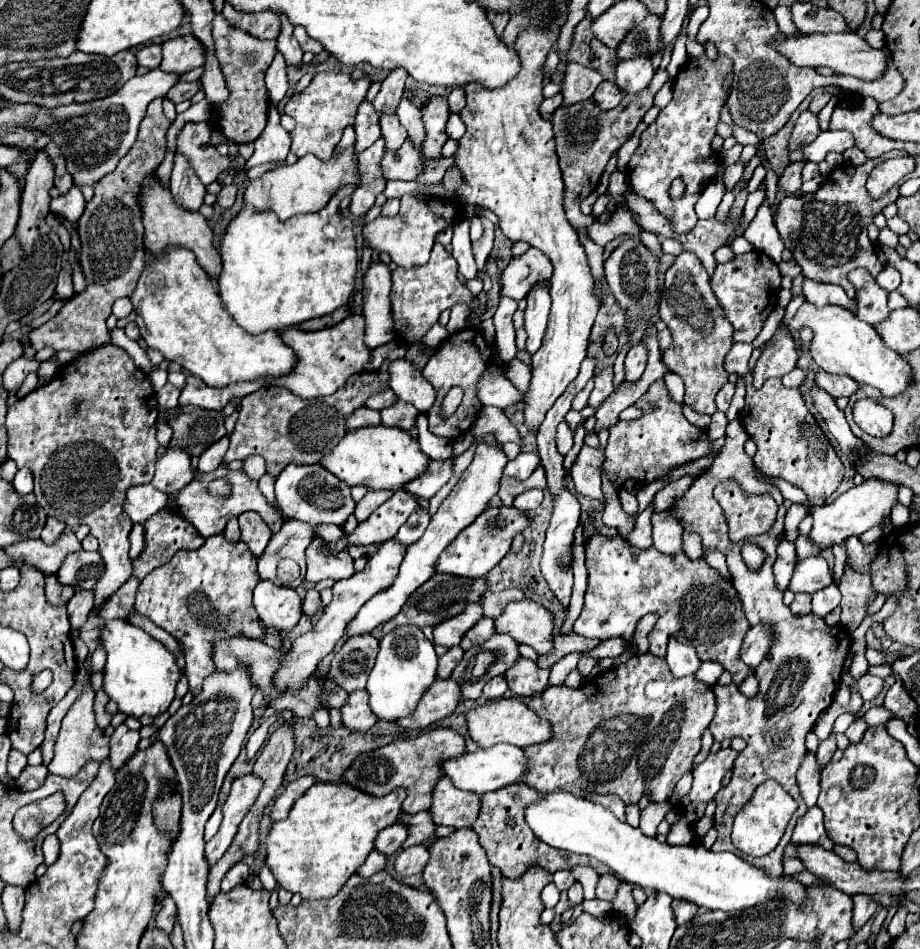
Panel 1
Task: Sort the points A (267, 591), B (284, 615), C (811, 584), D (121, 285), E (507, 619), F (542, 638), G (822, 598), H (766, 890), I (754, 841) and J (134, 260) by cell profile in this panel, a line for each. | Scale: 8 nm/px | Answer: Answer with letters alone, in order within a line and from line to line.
A B
C
D J
E F
G
H
I

